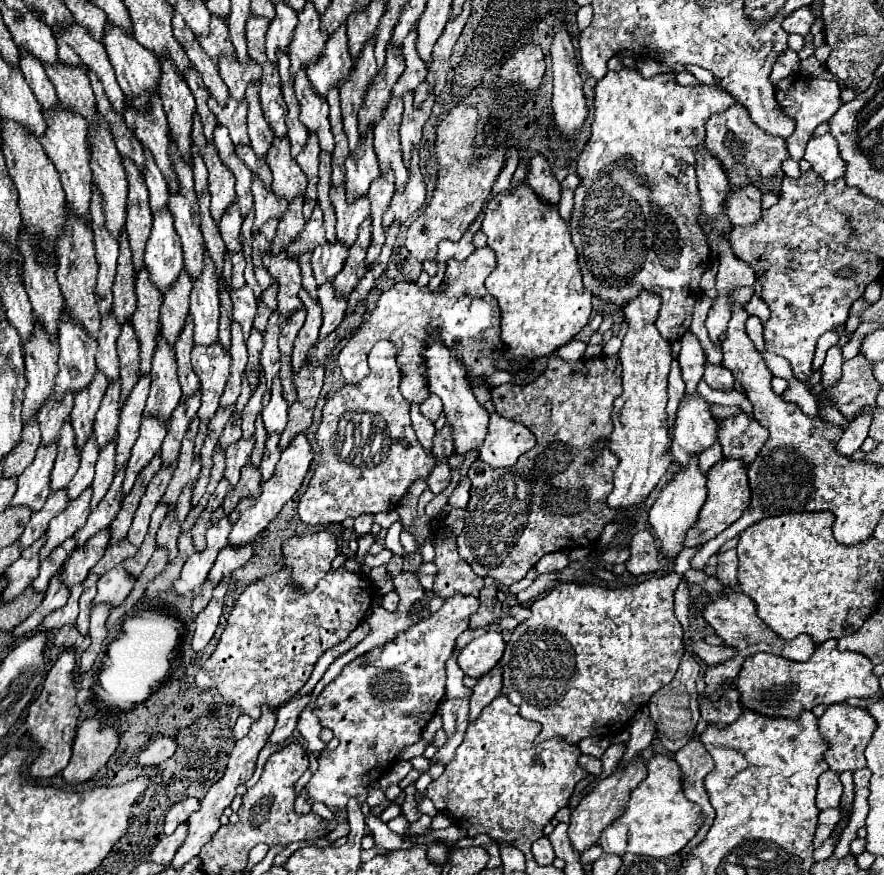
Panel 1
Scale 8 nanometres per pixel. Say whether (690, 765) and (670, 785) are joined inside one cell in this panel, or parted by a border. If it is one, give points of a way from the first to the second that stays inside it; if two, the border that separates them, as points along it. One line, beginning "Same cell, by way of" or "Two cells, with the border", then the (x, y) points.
Two cells, with the border (672, 756), (680, 767), (681, 783), (686, 798), (695, 802), (701, 808), (703, 822), (696, 834)

